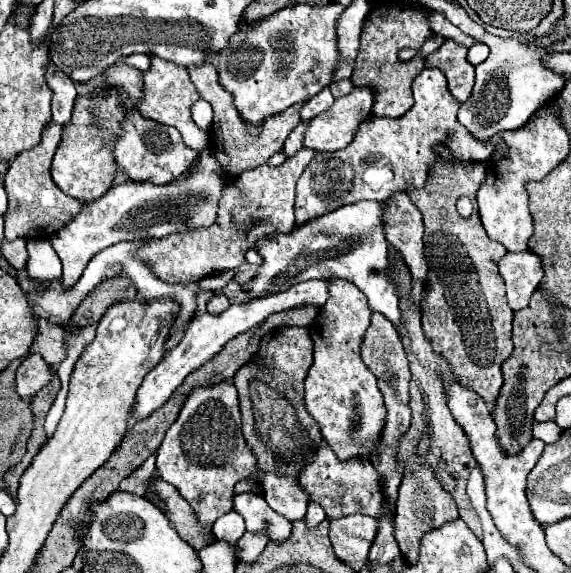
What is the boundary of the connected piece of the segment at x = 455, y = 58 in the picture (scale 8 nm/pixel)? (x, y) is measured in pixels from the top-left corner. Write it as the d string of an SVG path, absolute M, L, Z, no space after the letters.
M444 40L444 44L425 59L426 68L440 68L450 84L449 90L456 100L466 102L474 86L474 66L466 60L468 48L456 44L454 40Z

